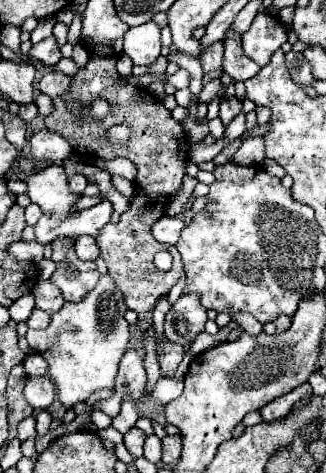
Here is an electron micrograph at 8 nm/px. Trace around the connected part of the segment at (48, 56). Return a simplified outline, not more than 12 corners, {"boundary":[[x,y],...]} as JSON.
{"boundary":[[52,36],[34,44],[28,54],[46,66],[58,64],[60,48]]}

